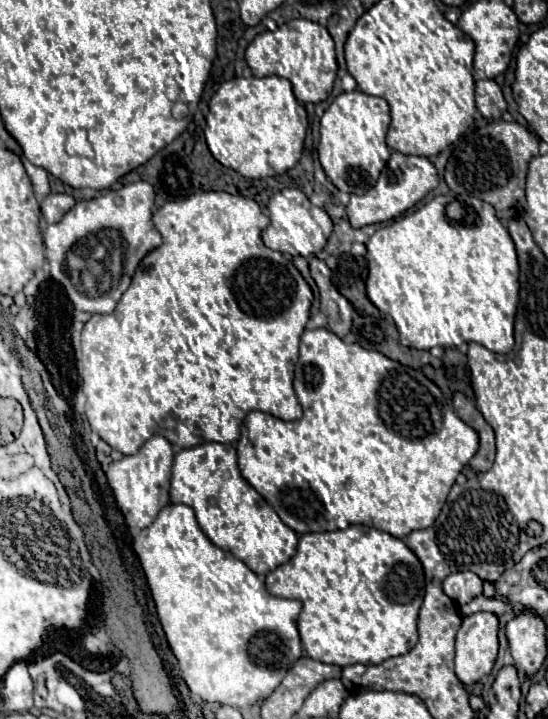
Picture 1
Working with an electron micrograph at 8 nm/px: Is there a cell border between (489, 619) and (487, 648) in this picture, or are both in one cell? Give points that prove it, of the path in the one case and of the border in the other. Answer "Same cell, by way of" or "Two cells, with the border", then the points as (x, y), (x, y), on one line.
Same cell, by way of (492, 634)

